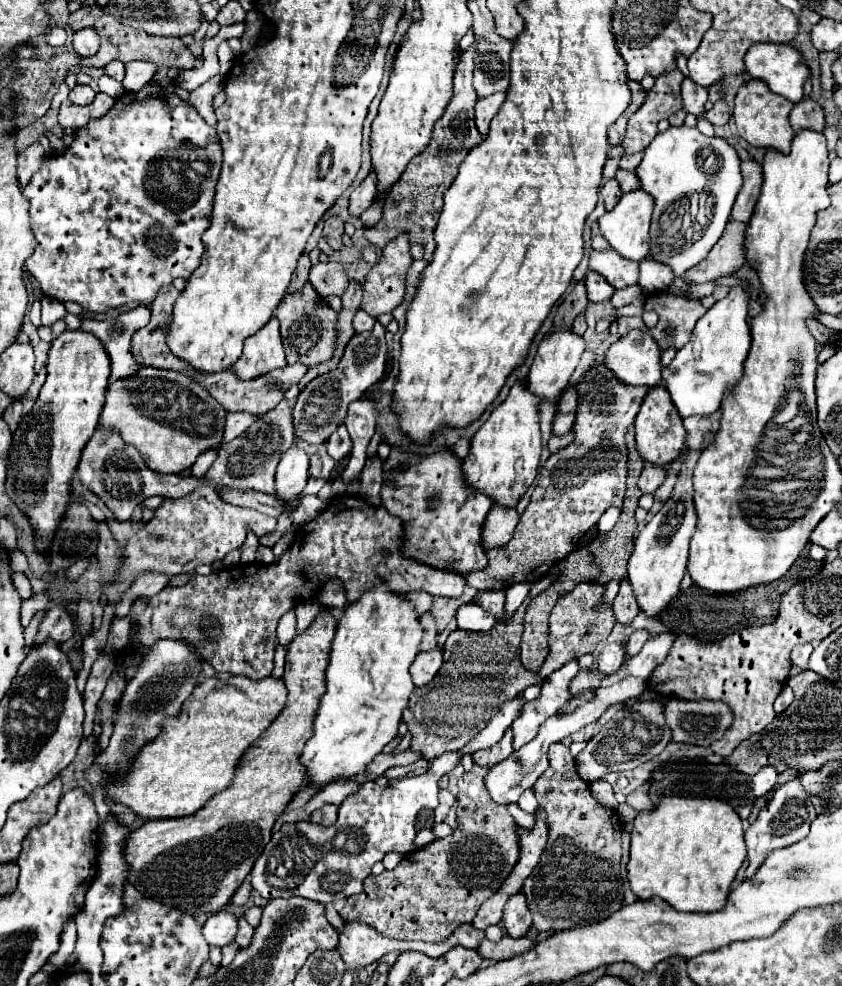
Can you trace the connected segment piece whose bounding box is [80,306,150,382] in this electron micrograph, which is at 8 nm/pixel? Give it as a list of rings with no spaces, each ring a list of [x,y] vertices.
[[[136,306],[136,308],[132,308],[132,310],[126,312],[126,314],[120,314],[120,316],[116,316],[116,318],[106,318],[106,320],[82,318],[82,326],[80,326],[80,328],[86,330],[86,332],[96,334],[96,336],[104,342],[104,346],[106,346],[106,350],[108,350],[108,354],[110,354],[110,362],[112,362],[110,382],[112,382],[114,378],[126,378],[126,374],[134,374],[134,372],[140,368],[140,364],[136,364],[134,358],[130,356],[130,340],[132,340],[132,334],[134,334],[136,330],[140,330],[142,326],[148,324],[148,320],[150,320],[150,310],[148,310],[146,306]]]

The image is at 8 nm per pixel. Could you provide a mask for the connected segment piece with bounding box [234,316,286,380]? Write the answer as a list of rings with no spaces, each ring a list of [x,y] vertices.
[[[272,316],[268,324],[244,340],[244,350],[234,364],[234,370],[244,380],[250,380],[282,366],[286,366],[286,358],[280,342],[278,318]]]

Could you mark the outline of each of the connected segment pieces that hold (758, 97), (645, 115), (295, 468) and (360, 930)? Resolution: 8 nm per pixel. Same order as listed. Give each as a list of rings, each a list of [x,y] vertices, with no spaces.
[[[748,80],[740,86],[736,100],[734,100],[734,122],[738,126],[738,134],[748,140],[752,146],[762,148],[776,148],[780,152],[788,152],[790,142],[794,138],[794,130],[788,124],[788,114],[792,110],[792,102],[774,94],[766,82],[762,80]]]
[[[672,70],[656,78],[654,88],[646,96],[646,102],[628,120],[628,130],[622,138],[622,148],[626,154],[636,154],[644,150],[650,144],[650,140],[658,134],[656,124],[662,118],[670,118],[682,106],[682,80],[684,74],[680,70]]]
[[[298,446],[282,454],[276,470],[276,496],[280,500],[288,502],[302,494],[308,482],[308,464],[308,454]]]
[[[348,922],[344,930],[340,932],[340,944],[338,952],[346,964],[348,970],[364,968],[372,964],[374,960],[380,960],[388,952],[402,952],[410,950],[412,942],[392,940],[382,934],[378,934],[368,924],[360,922]]]

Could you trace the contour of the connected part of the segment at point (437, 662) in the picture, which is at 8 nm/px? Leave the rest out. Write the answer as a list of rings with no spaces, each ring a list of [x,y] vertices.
[[[432,650],[432,652],[420,652],[414,660],[414,664],[410,666],[410,674],[414,678],[414,684],[420,688],[424,684],[428,684],[436,672],[442,666],[442,652],[440,650]]]

